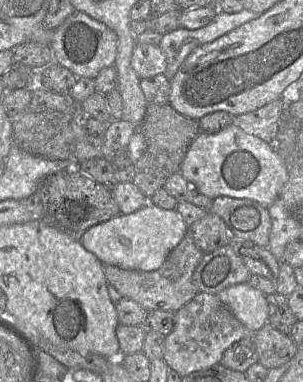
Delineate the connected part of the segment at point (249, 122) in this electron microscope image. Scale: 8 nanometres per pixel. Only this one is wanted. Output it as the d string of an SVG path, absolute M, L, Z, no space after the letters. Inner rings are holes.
M282 98L274 100L254 111L235 116L232 124L247 134L274 144L279 128L279 118L286 105Z

